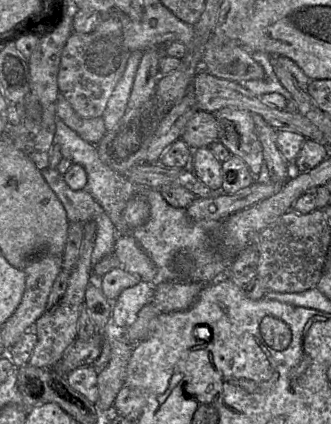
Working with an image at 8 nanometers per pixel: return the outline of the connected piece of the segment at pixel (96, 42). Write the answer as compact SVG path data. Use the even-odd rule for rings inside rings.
M73 33L62 51L58 88L74 111L83 118L102 117L117 83L122 77L130 50L122 37L92 33Z

